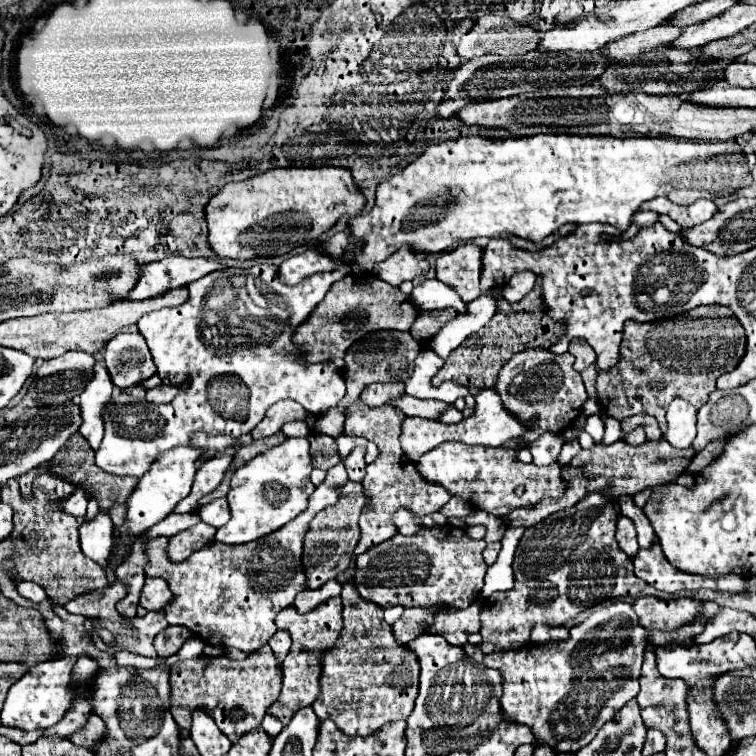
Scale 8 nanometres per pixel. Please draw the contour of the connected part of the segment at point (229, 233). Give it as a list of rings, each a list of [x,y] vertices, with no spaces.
[[[284,167],[268,169],[244,181],[228,183],[222,191],[210,197],[204,213],[208,223],[208,245],[222,259],[248,261],[256,257],[274,257],[290,253],[296,247],[314,243],[318,235],[328,231],[338,217],[356,215],[362,211],[366,199],[358,191],[352,175],[344,167]]]

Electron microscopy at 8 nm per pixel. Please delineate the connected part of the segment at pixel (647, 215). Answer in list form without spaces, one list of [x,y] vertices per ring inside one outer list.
[[[638,211],[632,219],[632,225],[636,227],[650,227],[654,221],[658,221],[658,215],[654,211]]]

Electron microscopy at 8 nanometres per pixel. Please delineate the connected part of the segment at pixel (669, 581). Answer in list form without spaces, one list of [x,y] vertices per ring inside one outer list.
[[[654,537],[654,545],[648,549],[640,549],[634,557],[634,573],[650,583],[652,587],[678,593],[678,591],[696,591],[696,589],[722,589],[734,595],[744,593],[748,579],[740,575],[722,575],[722,577],[704,577],[686,571],[678,571],[662,553],[658,537]]]

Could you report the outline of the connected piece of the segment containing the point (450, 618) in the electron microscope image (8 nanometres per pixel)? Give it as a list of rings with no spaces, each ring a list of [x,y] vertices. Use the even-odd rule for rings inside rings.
[[[476,601],[472,603],[472,607],[440,613],[432,629],[432,633],[442,635],[452,645],[468,643],[468,637],[478,631],[480,631],[480,603]]]

